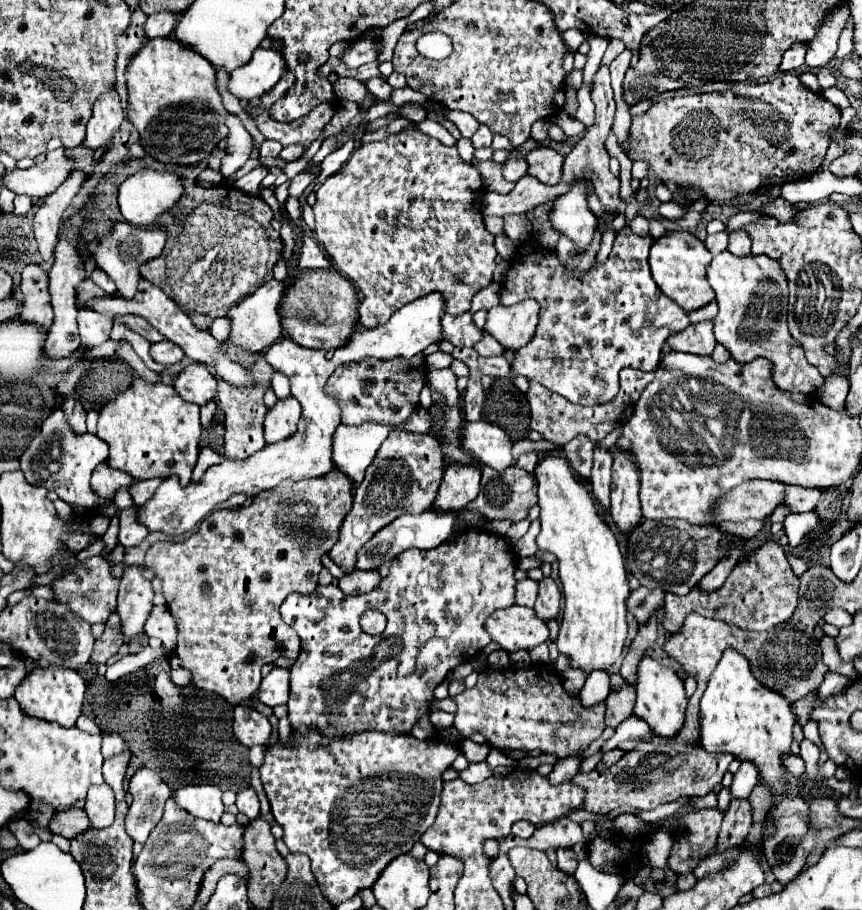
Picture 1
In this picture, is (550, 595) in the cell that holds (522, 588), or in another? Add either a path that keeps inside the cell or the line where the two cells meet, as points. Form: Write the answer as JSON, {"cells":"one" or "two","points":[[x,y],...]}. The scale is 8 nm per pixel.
{"cells":"two","points":[[533,608],[534,604],[536,603],[537,595],[539,592],[539,584],[537,582]]}

